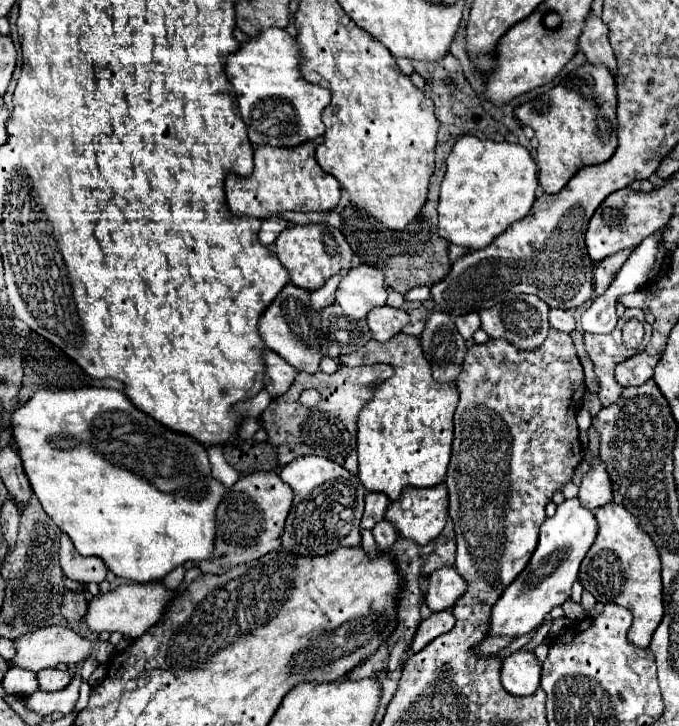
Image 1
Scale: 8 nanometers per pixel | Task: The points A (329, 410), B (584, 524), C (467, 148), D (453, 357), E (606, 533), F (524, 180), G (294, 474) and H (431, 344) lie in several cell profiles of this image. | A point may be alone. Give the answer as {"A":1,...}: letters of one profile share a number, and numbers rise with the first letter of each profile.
{"A":1,"B":2,"C":3,"D":4,"E":5,"F":3,"G":6,"H":4}

